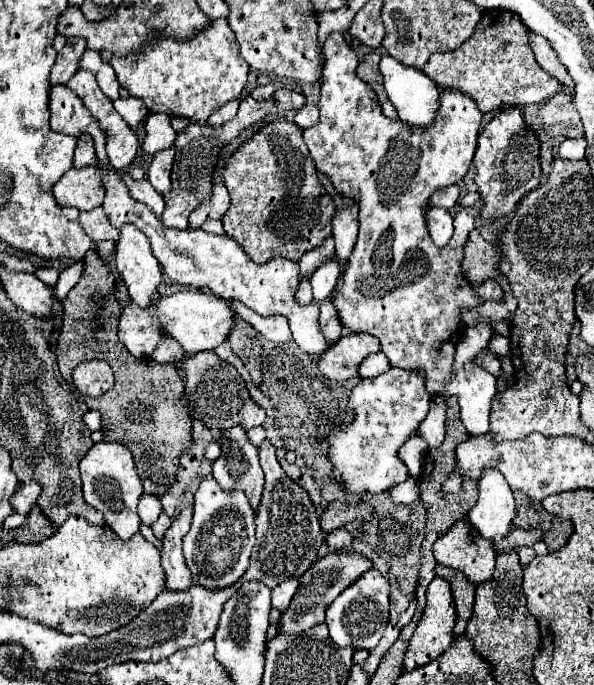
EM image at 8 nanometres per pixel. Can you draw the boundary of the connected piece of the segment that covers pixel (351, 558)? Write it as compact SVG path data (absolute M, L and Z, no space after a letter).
M341 550L341 552L329 552L327 556L319 558L313 564L313 570L307 570L307 576L301 576L301 586L291 602L291 606L283 612L281 620L279 620L279 628L283 628L289 634L301 634L303 630L309 630L315 624L321 624L325 620L325 610L329 606L329 602L333 602L341 590L345 590L347 586L351 586L351 582L355 582L355 578L363 576L367 570L373 568L373 562L353 550Z

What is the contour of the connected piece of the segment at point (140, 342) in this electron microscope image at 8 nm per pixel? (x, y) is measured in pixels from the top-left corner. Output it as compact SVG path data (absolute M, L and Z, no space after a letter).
M183 290L171 296L163 296L149 310L141 310L135 302L131 302L127 308L123 308L118 326L118 337L133 356L143 358L143 356L153 354L161 338L161 330L163 330L163 332L173 334L183 346L183 350L187 352L187 356L191 356L201 350L215 350L219 344L223 344L233 324L235 324L235 312L229 302L209 292Z

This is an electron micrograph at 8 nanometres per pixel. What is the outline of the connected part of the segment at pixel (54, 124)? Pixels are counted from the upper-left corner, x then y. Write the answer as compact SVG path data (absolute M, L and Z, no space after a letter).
M63 84L53 86L51 88L49 110L51 110L51 128L55 132L69 134L69 136L79 136L79 134L87 132L95 140L101 166L105 170L115 170L107 162L107 156L105 156L105 144L107 144L105 136L107 134L103 132L103 128L99 126L99 122L91 116L91 112L85 108L85 104L81 102L81 98L73 90L69 90Z

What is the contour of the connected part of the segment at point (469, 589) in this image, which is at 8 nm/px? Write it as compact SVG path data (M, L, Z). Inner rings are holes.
M437 566L437 574L447 578L453 590L453 598L457 604L457 624L455 624L455 636L465 634L467 622L473 614L473 600L475 600L475 586L467 580L467 576L459 570L451 570L447 566Z

